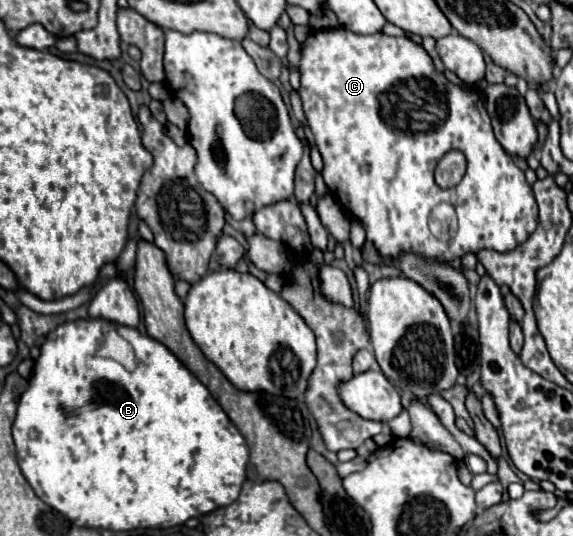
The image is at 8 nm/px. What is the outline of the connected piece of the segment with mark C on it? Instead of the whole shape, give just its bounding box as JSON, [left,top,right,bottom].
[300,27,538,263]

